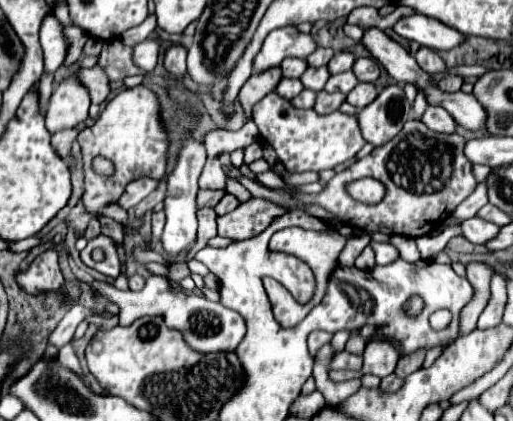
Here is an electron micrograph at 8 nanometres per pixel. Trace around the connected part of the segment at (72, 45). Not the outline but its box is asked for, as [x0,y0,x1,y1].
[63,26,87,66]

